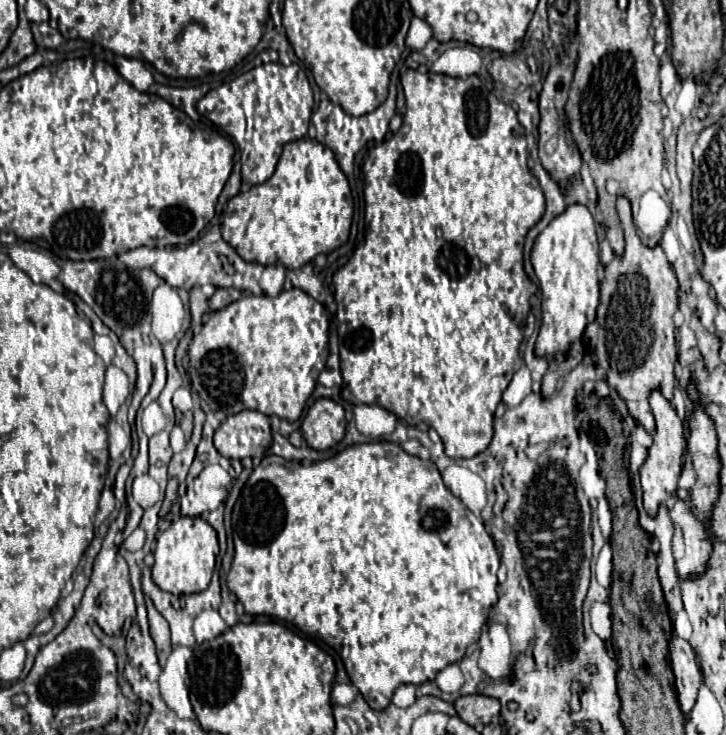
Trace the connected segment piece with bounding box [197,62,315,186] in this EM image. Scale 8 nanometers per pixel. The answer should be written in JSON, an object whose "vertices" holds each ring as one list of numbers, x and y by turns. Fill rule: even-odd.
{"vertices":[[275,62,256,67,209,91,198,102,197,111,237,142,243,152,243,182,253,186,265,182,275,172,287,142,307,136,314,104,312,88,301,66,281,66]]}

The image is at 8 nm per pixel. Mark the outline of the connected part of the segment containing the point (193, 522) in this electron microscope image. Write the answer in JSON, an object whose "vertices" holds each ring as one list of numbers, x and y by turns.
{"vertices":[[181,516,165,528,157,538,155,548,155,564,153,564,153,582,171,594,193,594,203,592,209,582,215,568,215,558,219,552,217,532,215,528,205,522,203,518,189,518]]}

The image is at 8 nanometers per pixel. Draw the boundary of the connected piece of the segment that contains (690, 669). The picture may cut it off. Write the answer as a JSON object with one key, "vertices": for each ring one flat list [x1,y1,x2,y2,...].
{"vertices":[[675,636,669,642,669,656,671,656,673,674,675,674,679,706,687,714,687,712,691,712,691,708,697,700,699,686,701,686,701,672,697,666,695,650,691,648,689,642]]}

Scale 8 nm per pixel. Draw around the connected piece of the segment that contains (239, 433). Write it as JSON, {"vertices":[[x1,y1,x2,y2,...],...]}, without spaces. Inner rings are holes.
{"vertices":[[243,410,229,416,215,430,215,448,225,458,263,456,273,442,269,417,257,410]]}

